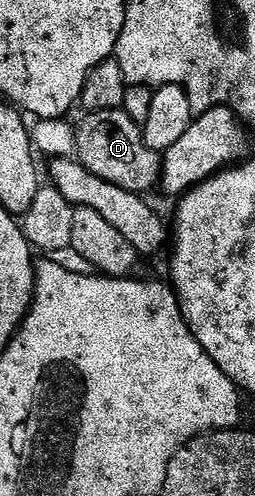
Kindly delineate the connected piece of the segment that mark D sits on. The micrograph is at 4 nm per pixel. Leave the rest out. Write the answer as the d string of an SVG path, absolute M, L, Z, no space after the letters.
M92 111L75 127L75 155L89 173L109 181L135 195L143 195L160 186L161 155L151 151L143 139L143 128L124 111Z

